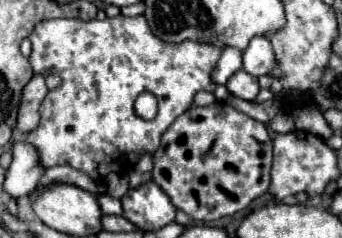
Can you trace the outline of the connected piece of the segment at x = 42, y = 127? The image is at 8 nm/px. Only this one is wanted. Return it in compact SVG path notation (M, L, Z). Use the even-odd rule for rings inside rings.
M116 16L116 18L106 18L106 20L90 20L90 22L84 22L84 20L78 20L78 18L56 18L56 20L44 20L44 22L38 22L34 32L30 34L30 42L32 42L32 54L30 54L30 64L34 68L36 74L46 74L48 70L56 70L60 76L62 76L62 84L60 88L56 90L50 90L40 106L40 124L34 132L30 132L26 138L30 144L36 146L38 154L40 154L40 160L46 168L50 166L56 166L56 164L72 164L74 168L78 170L84 170L88 174L92 174L94 178L104 178L108 172L122 172L122 168L128 172L136 162L138 158L142 156L142 150L144 152L152 152L158 148L160 144L160 138L164 134L164 130L180 116L184 114L190 106L192 106L192 100L194 100L194 94L200 92L200 90L208 90L208 92L214 92L214 82L210 80L210 72L212 68L216 66L216 60L220 58L220 52L222 48L218 46L212 46L212 44L198 44L198 42L192 42L192 40L186 40L182 44L166 44L158 38L152 36L152 32L148 30L148 24L142 16L136 16L136 18L126 18L126 16ZM142 92L150 92L156 96L158 100L158 114L154 120L146 122L144 118L140 118L134 110L134 102L136 98L142 94Z

